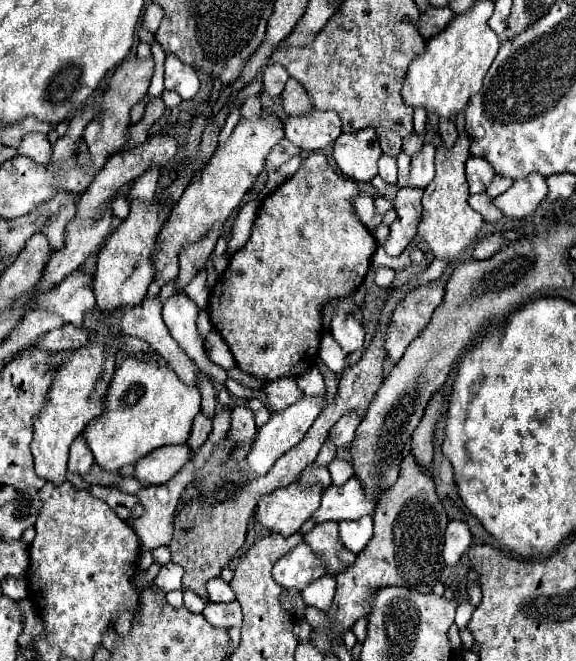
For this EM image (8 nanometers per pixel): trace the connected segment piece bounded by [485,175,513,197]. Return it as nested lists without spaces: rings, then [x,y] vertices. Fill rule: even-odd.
[[[497,175],[493,181],[491,181],[491,185],[487,187],[487,195],[489,197],[497,197],[497,195],[501,195],[505,189],[509,189],[511,187],[511,183],[513,183],[513,179],[509,179],[509,177],[503,177],[503,175]]]

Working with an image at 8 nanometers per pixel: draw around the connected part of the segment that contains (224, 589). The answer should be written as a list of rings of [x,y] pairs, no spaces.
[[[221,577],[209,579],[205,587],[207,587],[209,601],[213,601],[213,603],[227,603],[227,601],[233,601],[233,599],[235,599],[233,589],[231,589],[229,583],[225,583]]]

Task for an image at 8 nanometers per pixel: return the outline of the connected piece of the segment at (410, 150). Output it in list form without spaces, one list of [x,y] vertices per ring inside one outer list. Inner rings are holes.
[[[411,133],[411,135],[407,135],[407,137],[403,139],[403,151],[405,151],[409,157],[417,155],[417,153],[421,151],[421,147],[423,147],[423,137],[417,135],[417,133]]]

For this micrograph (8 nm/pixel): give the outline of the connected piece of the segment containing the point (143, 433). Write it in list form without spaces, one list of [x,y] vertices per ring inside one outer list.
[[[129,357],[115,369],[103,399],[103,413],[88,424],[83,439],[99,467],[117,471],[125,465],[137,463],[157,447],[185,443],[199,411],[201,393],[197,387],[183,383],[167,365],[145,363]]]

